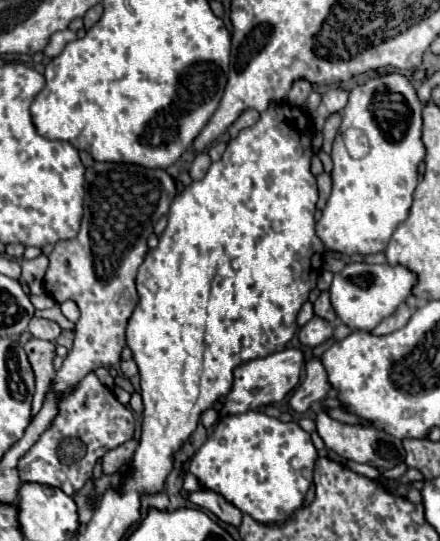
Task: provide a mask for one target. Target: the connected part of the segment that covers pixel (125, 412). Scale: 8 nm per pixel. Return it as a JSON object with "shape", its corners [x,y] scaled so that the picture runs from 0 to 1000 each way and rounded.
{"shape":[[[216,689],[189,697],[170,726],[152,730],[134,749],[134,767],[89,815],[43,848],[39,867],[52,889],[130,900],[152,915],[180,908],[207,882],[220,848],[243,834],[293,815],[307,797],[307,774],[293,752],[275,749]]]}

